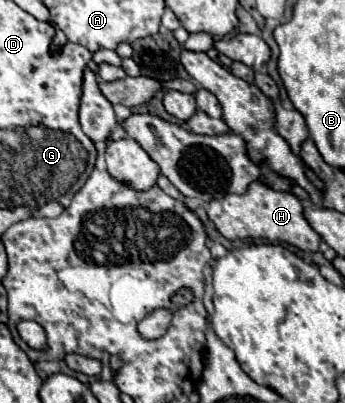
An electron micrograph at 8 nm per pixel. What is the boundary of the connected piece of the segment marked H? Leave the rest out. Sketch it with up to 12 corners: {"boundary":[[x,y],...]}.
{"boundary":[[254,181],[208,205],[226,239],[318,251],[298,197]]}

